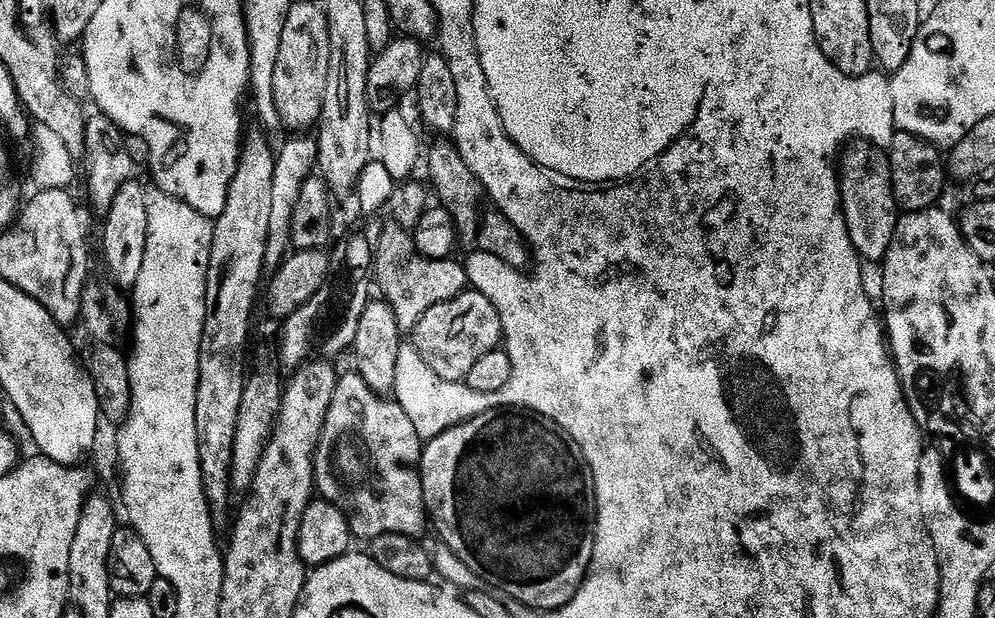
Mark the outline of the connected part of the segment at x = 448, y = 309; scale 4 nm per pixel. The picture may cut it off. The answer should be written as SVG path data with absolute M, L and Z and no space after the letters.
M466 290L450 302L438 302L438 306L430 306L414 329L415 336L414 347L420 351L430 370L438 374L438 378L464 382L496 347L501 347L504 327L494 302L490 302L488 296L475 290Z

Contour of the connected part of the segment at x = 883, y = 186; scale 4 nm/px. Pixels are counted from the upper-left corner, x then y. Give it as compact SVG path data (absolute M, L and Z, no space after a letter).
M867 142L852 144L847 158L848 161L852 160L852 168L848 166L848 180L852 180L852 176L856 176L856 180L864 176L860 184L850 189L850 200L852 196L853 202L856 203L856 213L851 213L850 216L852 241L857 252L869 265L879 265L888 259L888 251L897 243L898 229L902 224L902 209L896 203L892 185L892 161L885 149Z

